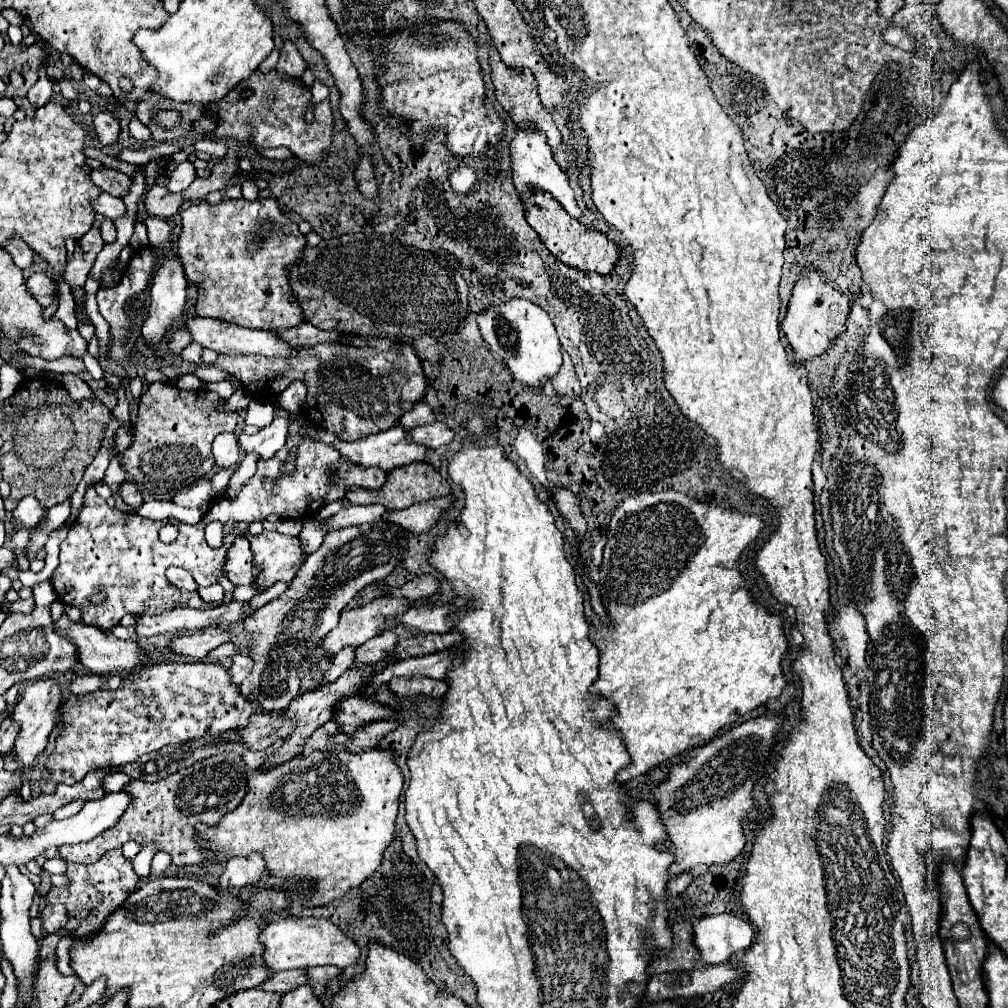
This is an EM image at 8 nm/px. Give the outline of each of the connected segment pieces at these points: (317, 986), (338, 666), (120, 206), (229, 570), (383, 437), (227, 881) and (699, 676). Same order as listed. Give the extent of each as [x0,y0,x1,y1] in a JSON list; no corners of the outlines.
[[307,966,339,996],[321,648,355,684],[91,194,125,220],[223,536,259,584],[333,426,427,472],[219,856,265,894],[589,492,787,784]]

